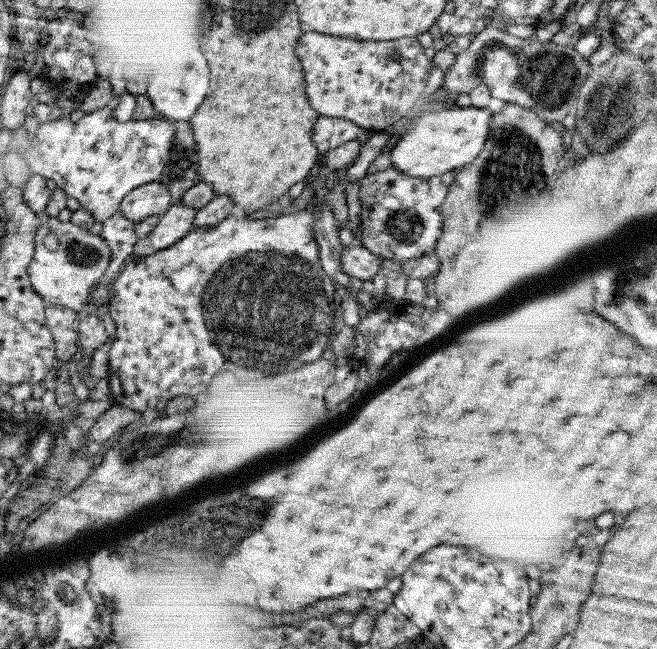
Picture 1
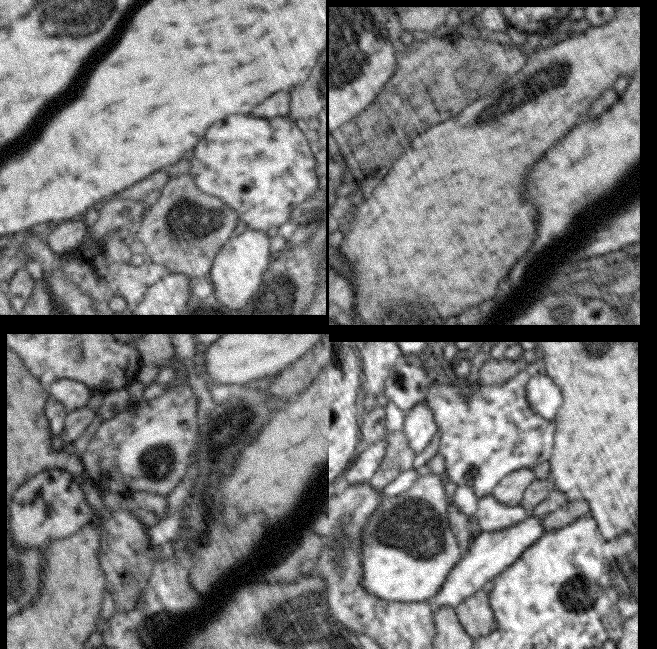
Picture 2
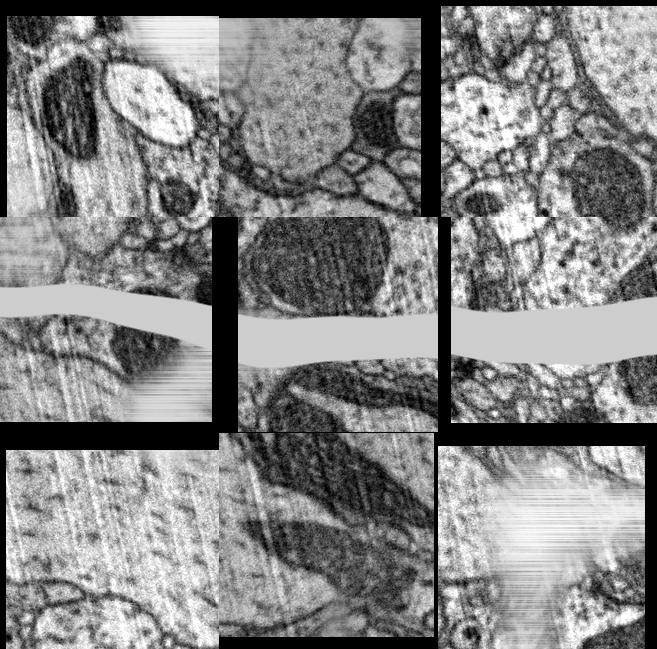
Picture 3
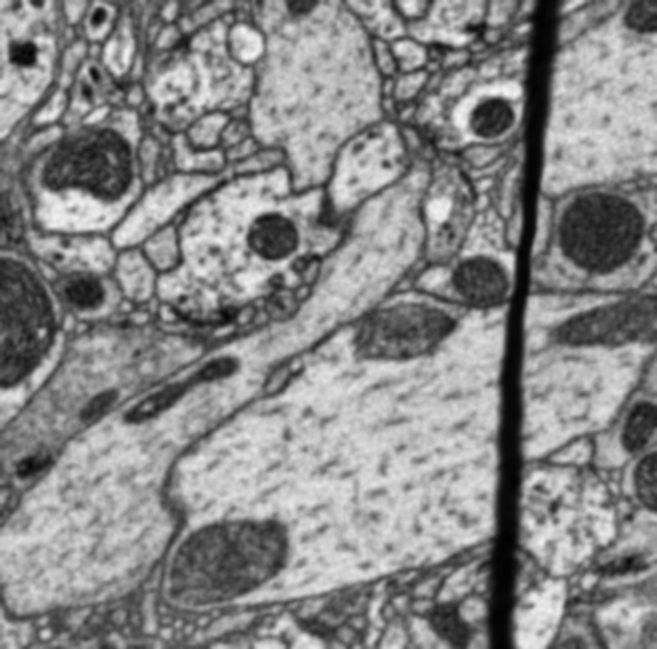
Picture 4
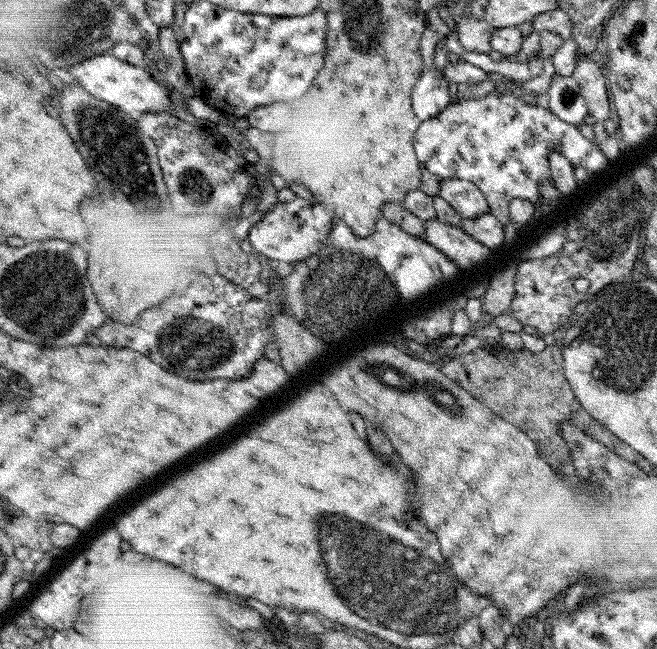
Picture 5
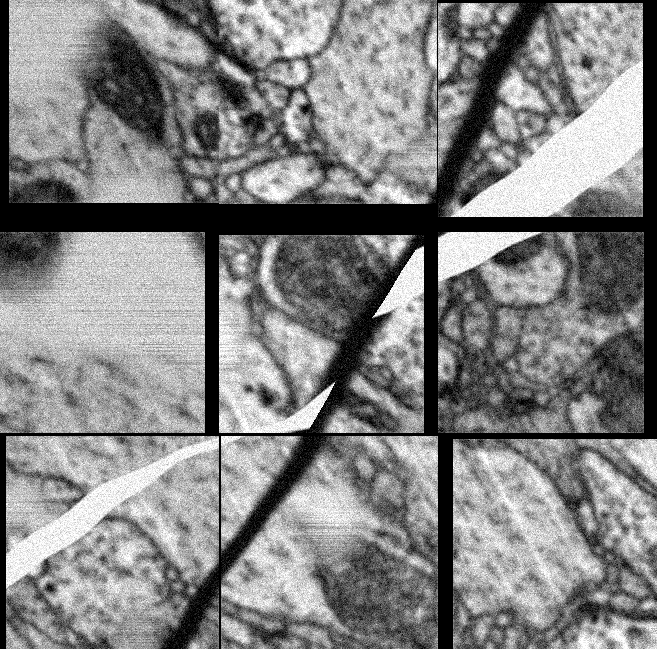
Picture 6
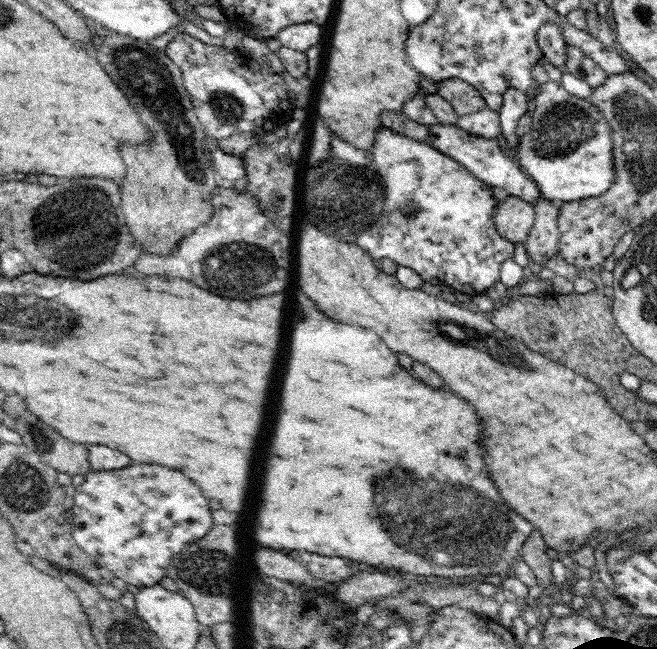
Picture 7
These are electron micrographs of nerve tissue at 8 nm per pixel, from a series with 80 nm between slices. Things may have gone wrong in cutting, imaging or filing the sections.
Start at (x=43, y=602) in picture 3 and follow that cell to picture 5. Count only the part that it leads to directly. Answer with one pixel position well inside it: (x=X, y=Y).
(x=38, y=536)

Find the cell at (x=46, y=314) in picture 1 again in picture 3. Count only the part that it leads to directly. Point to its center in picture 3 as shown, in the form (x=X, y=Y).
(x=526, y=257)

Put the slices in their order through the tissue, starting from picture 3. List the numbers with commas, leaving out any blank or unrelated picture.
3, 1, 6, 5, 7, 2, 4

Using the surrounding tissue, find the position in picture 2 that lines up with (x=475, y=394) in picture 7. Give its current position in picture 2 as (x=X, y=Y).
(x=551, y=137)

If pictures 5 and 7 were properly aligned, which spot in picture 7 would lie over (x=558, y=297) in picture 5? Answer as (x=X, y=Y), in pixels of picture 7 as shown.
(x=602, y=236)

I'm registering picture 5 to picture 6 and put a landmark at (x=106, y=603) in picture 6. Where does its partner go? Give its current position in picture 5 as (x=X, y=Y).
(x=68, y=583)

